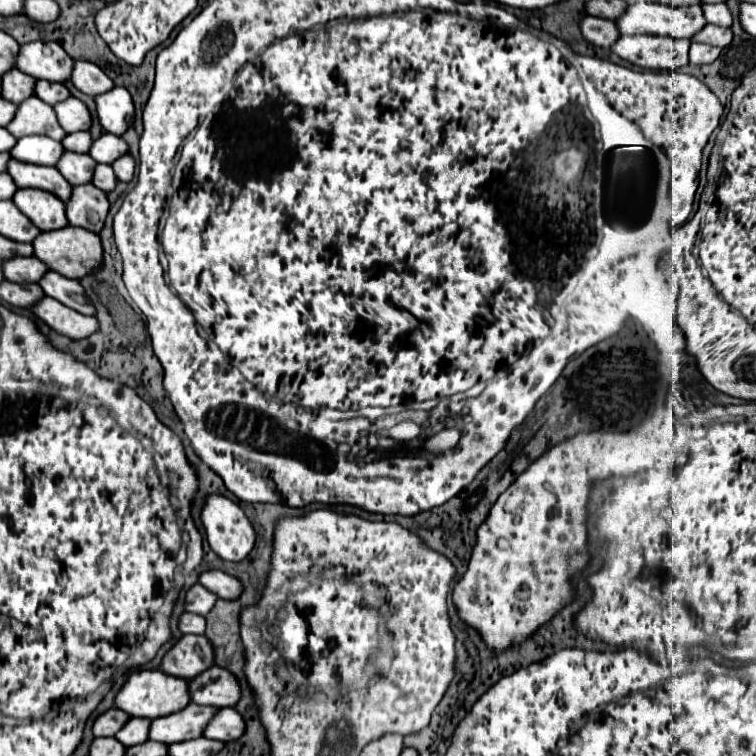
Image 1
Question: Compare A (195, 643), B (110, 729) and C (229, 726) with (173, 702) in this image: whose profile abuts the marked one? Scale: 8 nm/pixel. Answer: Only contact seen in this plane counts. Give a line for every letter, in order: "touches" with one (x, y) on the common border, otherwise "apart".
A: touches (173, 675)
B: touches (123, 710)
C: apart

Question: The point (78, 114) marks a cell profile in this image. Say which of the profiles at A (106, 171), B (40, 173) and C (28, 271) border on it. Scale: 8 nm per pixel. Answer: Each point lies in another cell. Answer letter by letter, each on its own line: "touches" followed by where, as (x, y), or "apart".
A: apart
B: apart
C: apart

